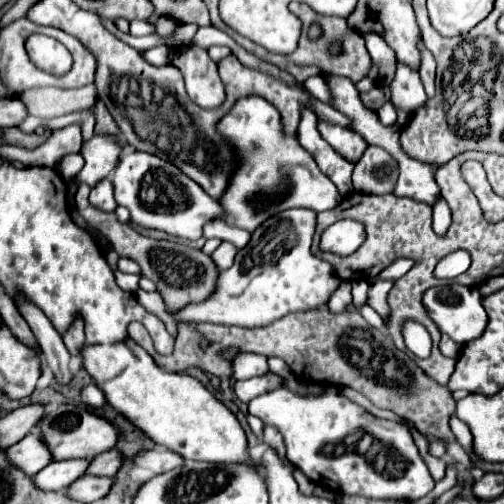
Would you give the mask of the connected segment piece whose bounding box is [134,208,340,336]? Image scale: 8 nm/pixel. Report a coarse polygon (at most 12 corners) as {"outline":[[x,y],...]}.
{"outline":[[316,212],[270,216],[208,300],[168,314],[256,328],[324,306],[340,284],[310,252]]}

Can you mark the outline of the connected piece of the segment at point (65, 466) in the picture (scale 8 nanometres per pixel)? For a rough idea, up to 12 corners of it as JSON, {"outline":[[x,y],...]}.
{"outline":[[88,458],[52,462],[34,476],[42,490],[66,490]]}

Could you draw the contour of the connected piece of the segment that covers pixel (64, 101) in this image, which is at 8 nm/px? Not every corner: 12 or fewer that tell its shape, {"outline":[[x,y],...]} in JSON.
{"outline":[[94,84],[78,90],[34,88],[20,94],[28,114],[56,118],[88,110]]}

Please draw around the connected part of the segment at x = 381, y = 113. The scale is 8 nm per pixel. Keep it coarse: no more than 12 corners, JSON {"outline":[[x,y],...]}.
{"outline":[[388,101],[377,114],[384,126],[396,122],[396,109]]}

